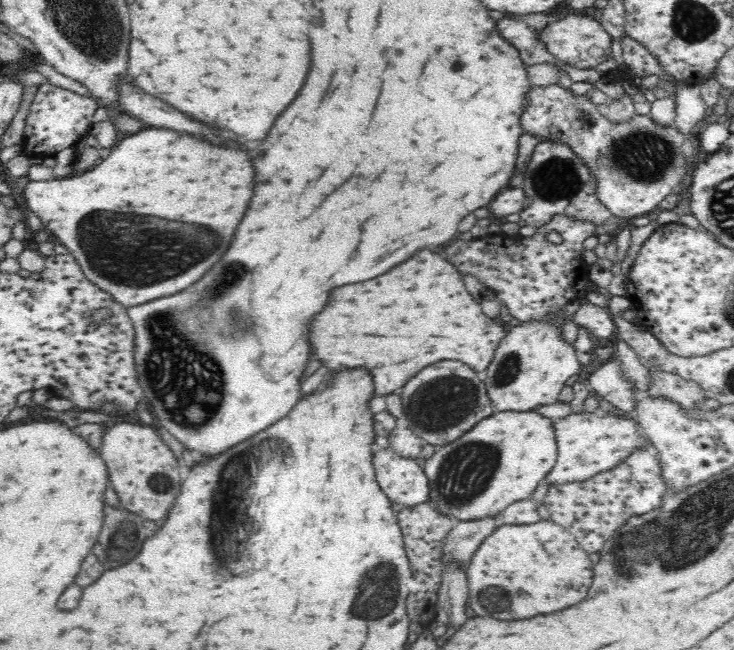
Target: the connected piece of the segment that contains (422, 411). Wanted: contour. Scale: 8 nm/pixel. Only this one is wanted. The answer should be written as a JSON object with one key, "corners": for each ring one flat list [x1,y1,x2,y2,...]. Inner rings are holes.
{"corners":[[446,360,426,366,400,390,402,392,398,393,402,399,404,414,410,420,410,428,436,448,454,442,477,422,496,412,488,397,482,375,458,360]]}

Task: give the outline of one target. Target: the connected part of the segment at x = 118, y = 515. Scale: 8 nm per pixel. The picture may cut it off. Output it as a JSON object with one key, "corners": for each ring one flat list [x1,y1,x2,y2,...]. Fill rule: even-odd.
{"corners":[[112,506,104,508,106,518,102,526,102,534,94,546,94,554,102,562,106,570,114,566,122,566,122,562,130,562,142,548,142,542,148,538,146,528,142,526,144,518,116,510]]}

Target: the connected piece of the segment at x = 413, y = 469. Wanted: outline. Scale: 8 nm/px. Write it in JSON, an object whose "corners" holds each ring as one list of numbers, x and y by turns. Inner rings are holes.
{"corners":[[390,447,374,452,376,480,392,501,416,506,429,500,429,480,415,459,396,454]]}

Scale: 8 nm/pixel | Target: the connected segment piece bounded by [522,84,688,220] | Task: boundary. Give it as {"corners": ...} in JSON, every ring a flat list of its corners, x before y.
{"corners":[[559,84,530,86,526,101,528,110,522,114,522,128,528,134,536,134,546,141,566,143,588,165,590,173,596,177,594,192,600,202,618,219,632,220,634,217,650,214,683,181,688,163,683,146,687,136,678,131,676,126,662,126,652,116,640,116,636,113,627,123,612,123,602,116,592,101,588,101,586,95,576,97,570,89,564,89]]}

